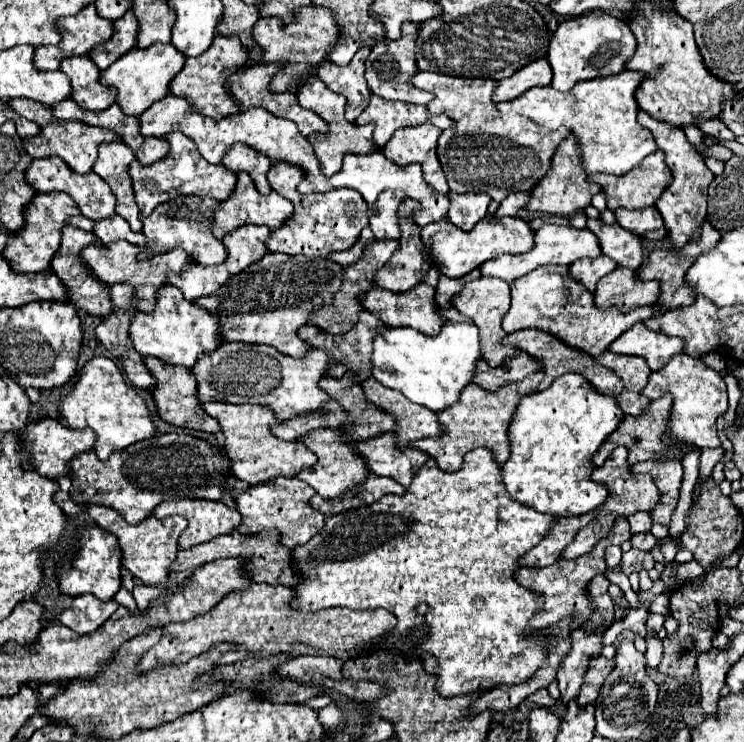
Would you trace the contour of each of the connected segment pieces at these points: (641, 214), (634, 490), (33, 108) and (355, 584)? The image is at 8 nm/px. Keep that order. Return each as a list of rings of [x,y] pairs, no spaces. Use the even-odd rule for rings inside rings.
[[[645,207],[645,209],[617,209],[615,211],[617,223],[631,231],[639,233],[643,239],[663,239],[667,235],[663,219],[659,217],[659,211],[655,207]]]
[[[617,447],[607,457],[607,461],[593,471],[593,481],[599,481],[599,483],[603,481],[603,483],[609,485],[609,497],[603,503],[603,509],[613,511],[615,515],[633,515],[637,511],[651,511],[661,499],[661,493],[659,493],[659,489],[655,485],[655,479],[651,475],[647,475],[647,473],[643,473],[643,475],[631,473],[627,453],[629,453],[627,447]]]
[[[11,99],[9,105],[25,119],[35,121],[41,127],[41,133],[37,137],[29,137],[23,139],[23,145],[27,149],[27,153],[33,159],[43,159],[43,157],[61,157],[73,171],[77,173],[91,173],[93,163],[97,159],[97,149],[101,143],[123,143],[123,137],[111,133],[111,129],[103,129],[103,127],[91,127],[91,125],[83,125],[81,121],[59,121],[53,113],[51,107],[37,103],[37,101],[27,101],[27,99]]]
[[[477,447],[473,451],[469,451],[465,455],[465,463],[461,467],[461,471],[457,473],[447,473],[441,471],[435,463],[435,459],[429,459],[423,469],[419,469],[419,473],[413,477],[411,487],[407,489],[405,495],[387,495],[383,499],[379,499],[373,505],[367,507],[359,507],[359,509],[351,509],[351,511],[343,511],[339,515],[327,517],[325,521],[325,529],[321,533],[317,533],[311,541],[307,541],[305,545],[299,545],[293,549],[293,565],[295,569],[299,569],[301,573],[301,581],[299,585],[295,585],[297,597],[295,597],[295,609],[301,611],[321,611],[327,607],[349,607],[349,609],[375,609],[375,607],[383,607],[387,611],[393,611],[399,619],[397,623],[397,635],[393,631],[393,637],[387,641],[387,649],[391,651],[401,651],[407,657],[415,657],[421,655],[425,659],[425,671],[427,673],[435,673],[439,675],[437,681],[437,689],[439,693],[443,693],[443,697],[455,697],[455,695],[465,695],[477,689],[493,689],[497,685],[515,685],[515,683],[523,683],[527,681],[527,677],[531,677],[531,673],[535,673],[535,669],[539,669],[539,665],[543,663],[543,657],[547,657],[547,633],[543,633],[543,629],[537,631],[529,631],[525,633],[529,619],[537,613],[537,609],[543,607],[543,595],[519,585],[515,581],[515,569],[519,565],[519,559],[533,549],[557,523],[557,517],[539,513],[527,505],[519,505],[519,501],[511,501],[511,497],[507,497],[507,489],[503,489],[503,477],[501,477],[501,465],[495,461],[495,457],[491,457],[491,449],[487,447]],[[427,603],[429,605],[429,613],[427,615],[417,615],[415,607]]]

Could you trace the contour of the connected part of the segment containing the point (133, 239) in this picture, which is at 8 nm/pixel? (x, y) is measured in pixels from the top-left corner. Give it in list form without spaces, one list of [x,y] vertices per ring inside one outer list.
[[[119,215],[109,217],[109,219],[103,219],[103,221],[95,221],[93,233],[103,243],[111,243],[111,241],[125,239],[125,241],[129,241],[133,245],[141,245],[141,247],[147,245],[147,239],[143,239],[143,233],[131,231],[131,227],[127,225],[127,221],[123,221],[123,217],[119,217]]]

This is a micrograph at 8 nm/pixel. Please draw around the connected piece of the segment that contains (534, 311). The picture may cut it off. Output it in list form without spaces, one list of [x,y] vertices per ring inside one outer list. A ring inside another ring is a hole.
[[[543,265],[511,283],[511,309],[503,317],[503,329],[515,333],[519,329],[541,329],[563,339],[567,345],[577,347],[593,357],[605,353],[609,345],[635,323],[659,317],[667,309],[655,309],[655,305],[641,305],[623,313],[621,309],[599,309],[595,297],[581,281],[571,279],[569,265]]]

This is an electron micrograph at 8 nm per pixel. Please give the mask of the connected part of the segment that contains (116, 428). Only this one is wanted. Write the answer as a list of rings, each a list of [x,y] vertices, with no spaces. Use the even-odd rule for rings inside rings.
[[[93,357],[81,371],[79,381],[75,383],[73,391],[61,399],[59,411],[65,419],[65,425],[71,429],[83,429],[91,427],[97,435],[97,443],[93,451],[103,461],[115,453],[121,451],[137,441],[143,441],[147,437],[153,437],[157,433],[157,427],[153,423],[153,413],[149,411],[147,403],[135,393],[131,385],[127,385],[125,377],[121,375],[121,369],[117,363],[109,357]]]

